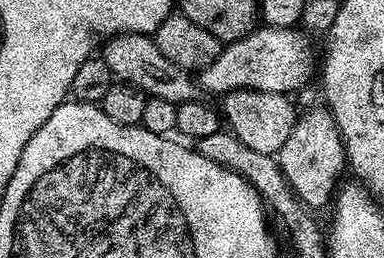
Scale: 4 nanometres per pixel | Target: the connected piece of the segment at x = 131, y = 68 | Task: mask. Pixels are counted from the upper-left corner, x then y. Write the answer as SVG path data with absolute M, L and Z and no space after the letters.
M123 32L117 36L107 37L103 44L102 58L119 83L139 88L145 97L162 98L174 105L197 99L197 81L185 68L174 66L174 62L166 58L166 54L158 50L155 39L151 35L142 32Z

